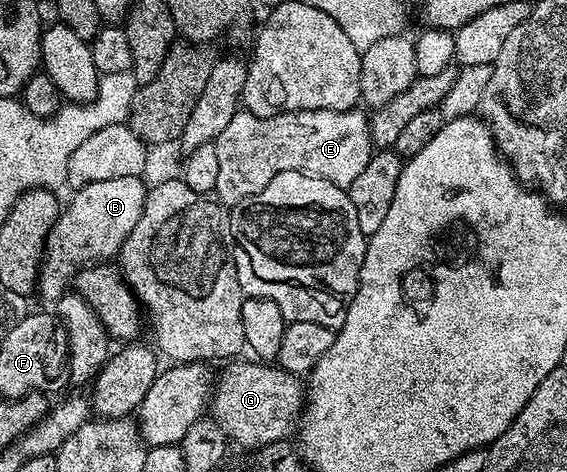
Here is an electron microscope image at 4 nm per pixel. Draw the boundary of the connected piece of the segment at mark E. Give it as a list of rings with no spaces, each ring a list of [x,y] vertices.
[[[363,108],[334,111],[333,109],[311,109],[310,111],[294,111],[279,113],[273,117],[259,117],[247,111],[237,111],[234,119],[215,139],[218,153],[218,179],[214,193],[221,206],[231,207],[250,195],[258,195],[274,175],[282,175],[282,171],[298,171],[309,173],[318,179],[326,179],[339,189],[347,189],[360,172],[370,163],[374,146],[368,122],[369,114]]]

